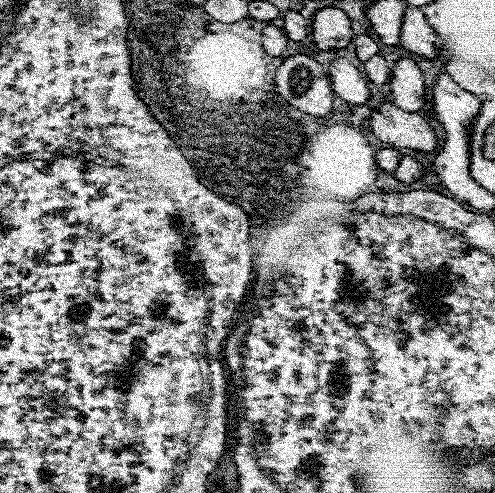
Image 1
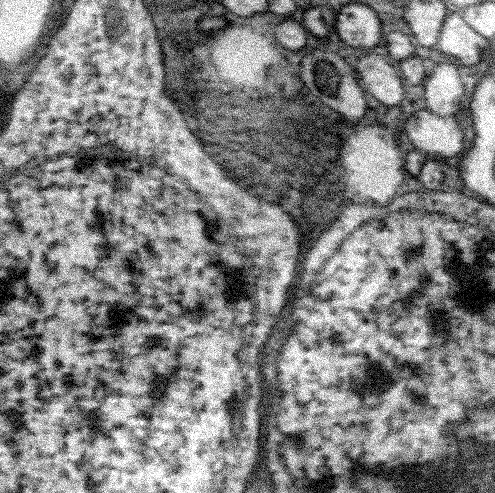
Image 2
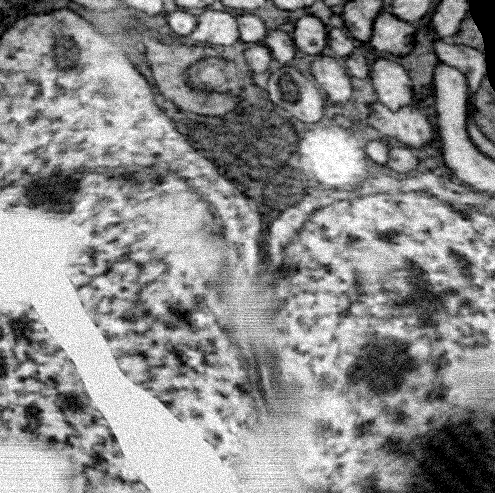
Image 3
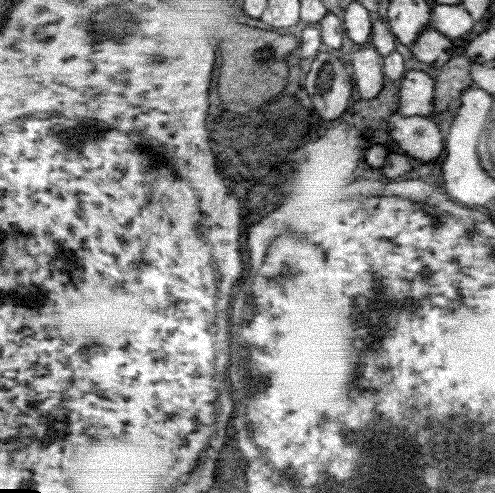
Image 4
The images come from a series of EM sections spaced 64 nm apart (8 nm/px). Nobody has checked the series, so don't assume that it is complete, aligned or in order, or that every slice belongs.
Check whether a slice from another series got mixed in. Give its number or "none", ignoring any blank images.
none

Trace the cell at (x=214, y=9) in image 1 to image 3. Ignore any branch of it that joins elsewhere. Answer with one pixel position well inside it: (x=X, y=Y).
(x=214, y=29)

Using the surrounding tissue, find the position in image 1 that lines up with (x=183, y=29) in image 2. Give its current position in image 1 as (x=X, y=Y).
(x=161, y=33)

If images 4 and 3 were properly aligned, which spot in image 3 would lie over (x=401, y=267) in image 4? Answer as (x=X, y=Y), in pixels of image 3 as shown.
(x=439, y=259)

